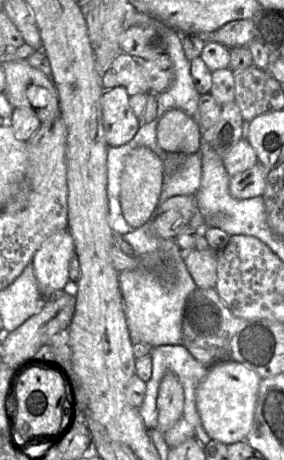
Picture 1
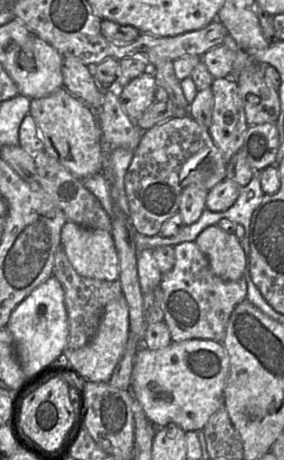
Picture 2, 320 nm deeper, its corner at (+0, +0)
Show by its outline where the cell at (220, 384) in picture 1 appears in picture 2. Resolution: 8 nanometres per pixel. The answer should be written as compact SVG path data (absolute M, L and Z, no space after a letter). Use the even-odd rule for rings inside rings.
M190 339L171 342L167 347L158 350L140 347L133 361L130 391L155 427L175 424L185 432L202 431L210 417L224 405L224 388L228 373L229 358L222 342Z

